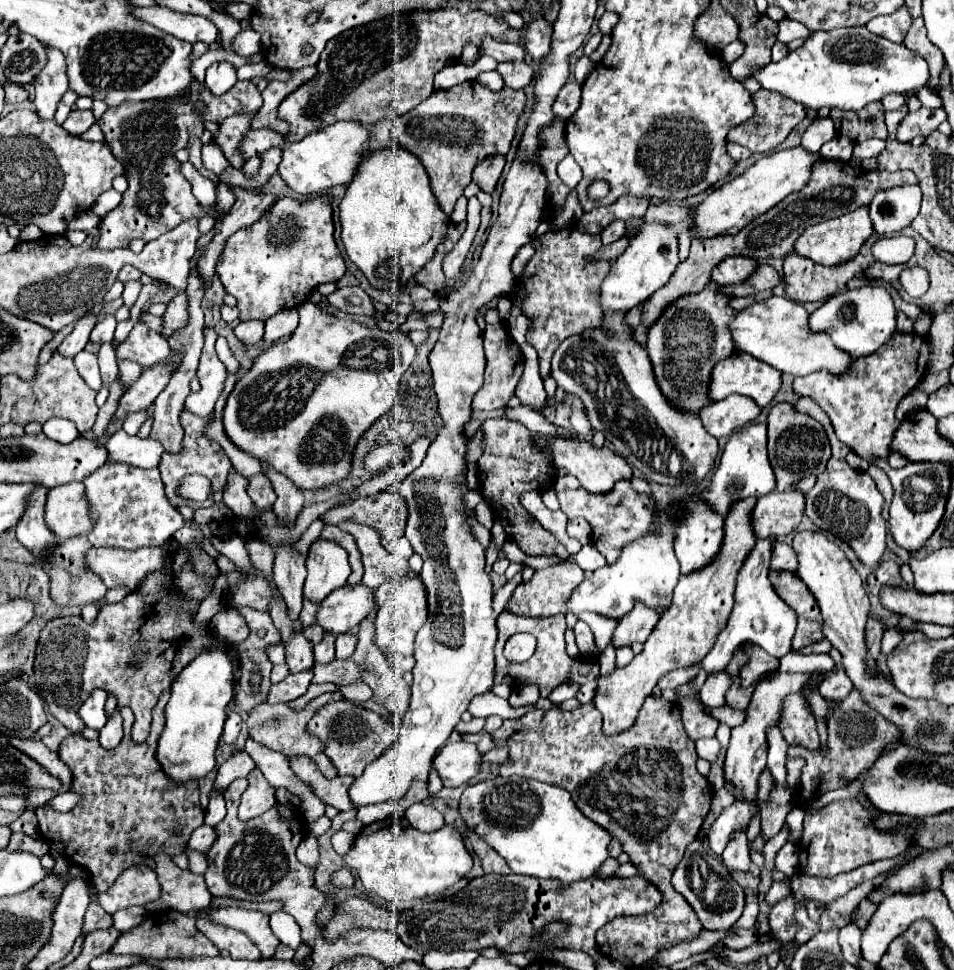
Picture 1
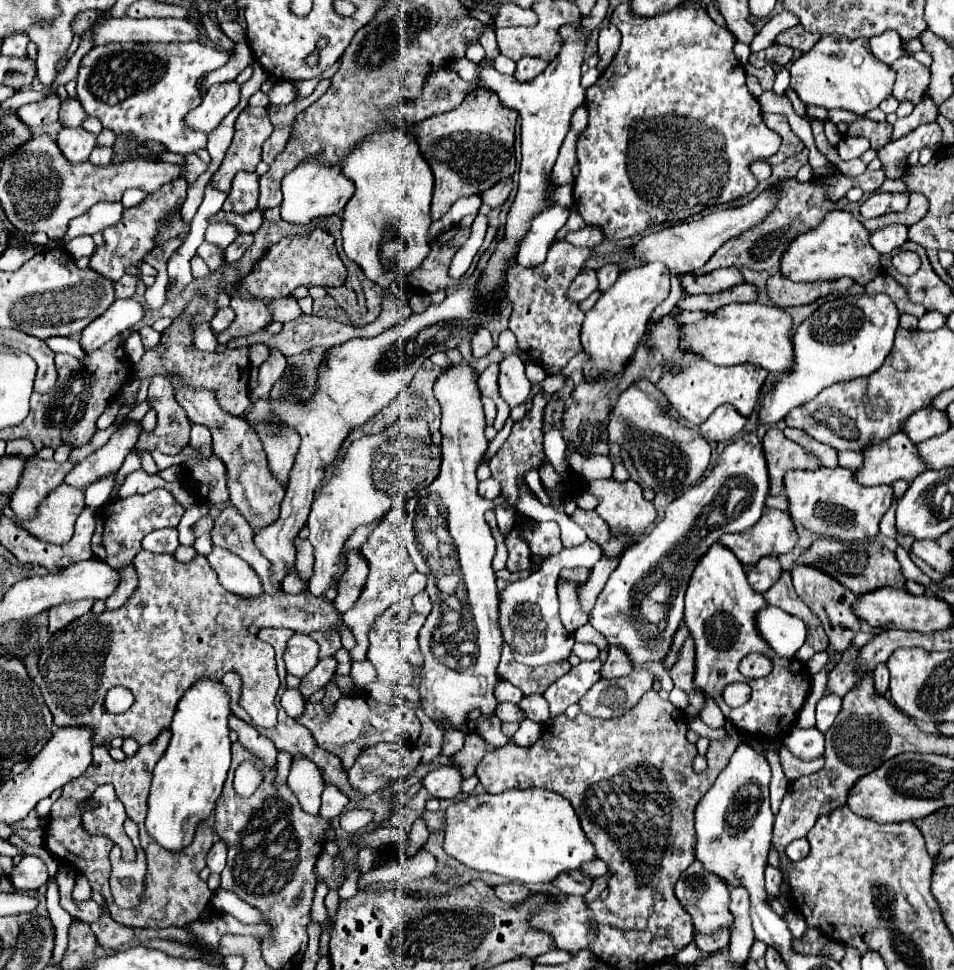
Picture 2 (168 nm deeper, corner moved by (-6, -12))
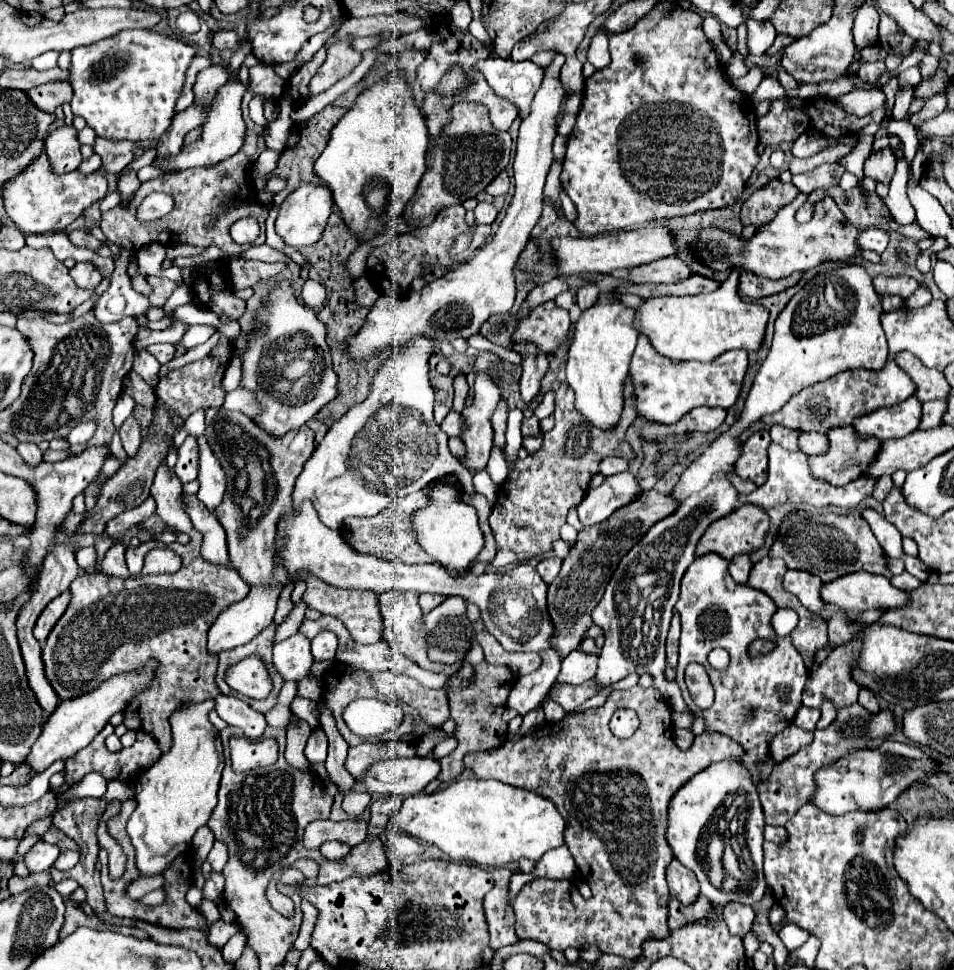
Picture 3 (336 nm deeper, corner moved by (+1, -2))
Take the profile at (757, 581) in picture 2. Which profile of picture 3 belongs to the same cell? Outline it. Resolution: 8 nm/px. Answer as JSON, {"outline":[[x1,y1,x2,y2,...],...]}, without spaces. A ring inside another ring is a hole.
{"outline":[[740,554,740,556,732,558,732,562,730,562,730,574,732,574,732,578,734,578,738,584,746,584,752,566,754,566,754,564,752,564,750,556,748,556,748,554]]}

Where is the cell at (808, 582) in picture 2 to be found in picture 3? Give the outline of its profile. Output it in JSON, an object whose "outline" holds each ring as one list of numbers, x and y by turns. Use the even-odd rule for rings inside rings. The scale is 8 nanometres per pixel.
{"outline":[[788,570,784,576,784,588,798,596,798,600,814,614,820,614,824,608,824,600,820,598,820,586,824,586,820,578,802,570]]}

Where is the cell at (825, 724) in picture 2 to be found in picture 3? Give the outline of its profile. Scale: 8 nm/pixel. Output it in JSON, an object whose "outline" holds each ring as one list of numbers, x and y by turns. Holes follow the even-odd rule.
{"outline":[[802,706,794,718,794,724,804,728,804,730,814,730,816,722,820,718,820,710,808,710,806,706]]}

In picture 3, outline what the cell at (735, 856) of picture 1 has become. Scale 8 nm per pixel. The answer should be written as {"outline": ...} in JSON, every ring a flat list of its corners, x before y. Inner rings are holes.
{"outline":[[728,902,722,906,722,914,724,914,724,922,730,930,730,934,736,936,744,936,750,932,752,922,754,922,754,910,746,904,740,902]]}

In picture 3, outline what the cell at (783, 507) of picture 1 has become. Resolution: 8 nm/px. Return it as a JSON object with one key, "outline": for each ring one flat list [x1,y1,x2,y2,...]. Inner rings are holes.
{"outline":[[744,504,740,508,736,508,732,514,716,520,700,538,698,548,696,548,696,556,708,554,708,552,716,552,720,556,724,556,726,560,732,560,738,554,748,554,752,550,758,550,764,546,766,536,768,536,768,528,770,528,770,516,766,514,764,508,756,506,756,504]]}

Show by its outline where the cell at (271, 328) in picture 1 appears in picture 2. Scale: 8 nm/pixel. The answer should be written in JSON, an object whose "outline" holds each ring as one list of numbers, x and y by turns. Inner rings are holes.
{"outline":[[253,344,249,348,249,362,253,368,259,368,263,364,263,360,267,360,267,346,265,344]]}

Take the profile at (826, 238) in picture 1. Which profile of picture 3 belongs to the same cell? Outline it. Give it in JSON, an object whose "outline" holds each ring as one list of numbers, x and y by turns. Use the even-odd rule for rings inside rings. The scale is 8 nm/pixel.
{"outline":[[798,194,788,206,784,206,776,214,776,218,770,224,762,226,752,236,750,242,742,242,740,238,716,228,700,230,700,236,696,240,696,252,700,258,704,258,708,266,716,270,742,266,744,270,754,272,756,276,764,276,772,280,786,278,792,272,808,270,824,262,848,262,856,256,862,256,864,260,875,264,881,263,880,254,870,250,858,250,858,244,856,244,858,230,846,220,846,216,842,214,842,210,836,206,832,198,824,198,816,202,812,220,806,224,798,224,794,214,800,206,806,204,806,200,808,200,806,194]]}

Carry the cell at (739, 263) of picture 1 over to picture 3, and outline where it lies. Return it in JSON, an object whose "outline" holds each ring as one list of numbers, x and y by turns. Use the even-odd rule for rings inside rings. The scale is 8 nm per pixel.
{"outline":[[672,256,672,258,662,258,658,262,646,264,646,266,632,268,628,272,628,280,636,282,636,284,650,284,650,282,674,284,674,282,680,282,684,278,690,278,692,274,694,272,692,272,690,264]]}

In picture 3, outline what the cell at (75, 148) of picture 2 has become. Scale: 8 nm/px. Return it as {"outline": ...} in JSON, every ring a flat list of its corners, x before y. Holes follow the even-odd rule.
{"outline":[[68,124,58,126,44,140,44,148,46,148,46,154,50,158,52,170,56,174,76,170,80,166,80,162,82,162,78,130,74,126,68,126]]}

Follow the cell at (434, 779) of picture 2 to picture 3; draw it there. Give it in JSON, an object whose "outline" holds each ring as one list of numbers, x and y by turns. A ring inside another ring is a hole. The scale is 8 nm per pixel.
{"outline":[[426,756,414,758,396,758,374,764,366,776,364,784,370,792,380,794,396,794,396,796,412,796,424,792,424,788,438,778,440,762]]}

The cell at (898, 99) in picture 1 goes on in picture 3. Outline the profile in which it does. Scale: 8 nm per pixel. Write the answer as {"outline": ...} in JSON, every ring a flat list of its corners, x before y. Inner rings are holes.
{"outline":[[870,62,870,64,862,64,858,68,858,76,864,82,872,82,872,84,876,84,882,78,884,72,886,72,886,64,884,62]]}

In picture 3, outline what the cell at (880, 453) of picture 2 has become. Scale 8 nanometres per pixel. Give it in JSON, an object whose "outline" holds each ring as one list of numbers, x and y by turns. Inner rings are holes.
{"outline":[[852,426,834,428,828,432,830,450,822,456,810,456,812,474,828,480,834,486,844,486,864,476,864,470,880,450,878,438,860,438]]}

